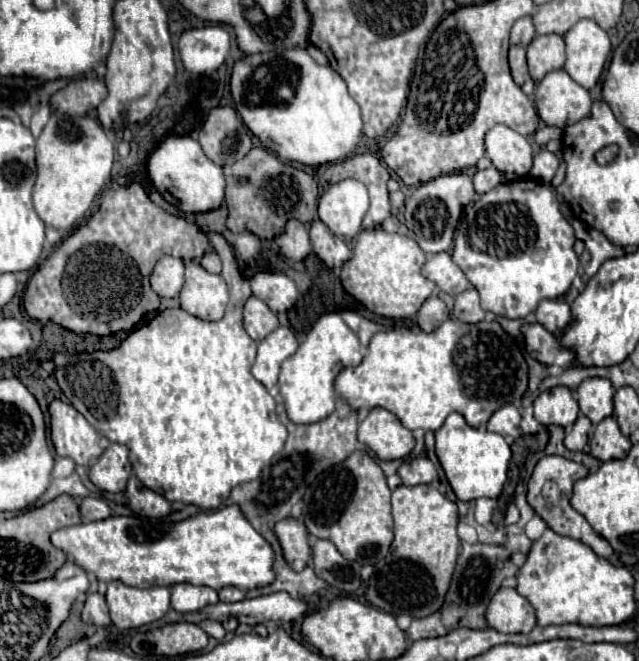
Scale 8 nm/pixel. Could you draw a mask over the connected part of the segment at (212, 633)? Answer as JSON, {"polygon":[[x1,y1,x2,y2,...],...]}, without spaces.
{"polygon":[[201,621,199,627,209,635,209,637,215,637,217,641,223,641,225,639,225,629,219,621]]}

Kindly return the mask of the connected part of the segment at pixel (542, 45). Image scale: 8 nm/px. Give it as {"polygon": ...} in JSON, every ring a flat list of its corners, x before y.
{"polygon":[[537,35,527,47,529,75,539,83,547,73,561,69,565,63,565,41,561,35]]}

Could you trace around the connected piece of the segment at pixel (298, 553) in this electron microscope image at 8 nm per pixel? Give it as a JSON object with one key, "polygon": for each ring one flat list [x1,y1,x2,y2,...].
{"polygon":[[287,517,275,525,275,533,285,551,285,559,289,561,289,565,293,565,293,569,297,571,303,571,311,557,311,547,307,539,309,531,305,523,301,519]]}

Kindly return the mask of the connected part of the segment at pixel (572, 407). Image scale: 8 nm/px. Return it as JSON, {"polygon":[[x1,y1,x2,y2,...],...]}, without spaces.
{"polygon":[[555,387,551,391,543,391,535,403,535,419,541,425,571,425,579,415,579,405,567,387]]}

